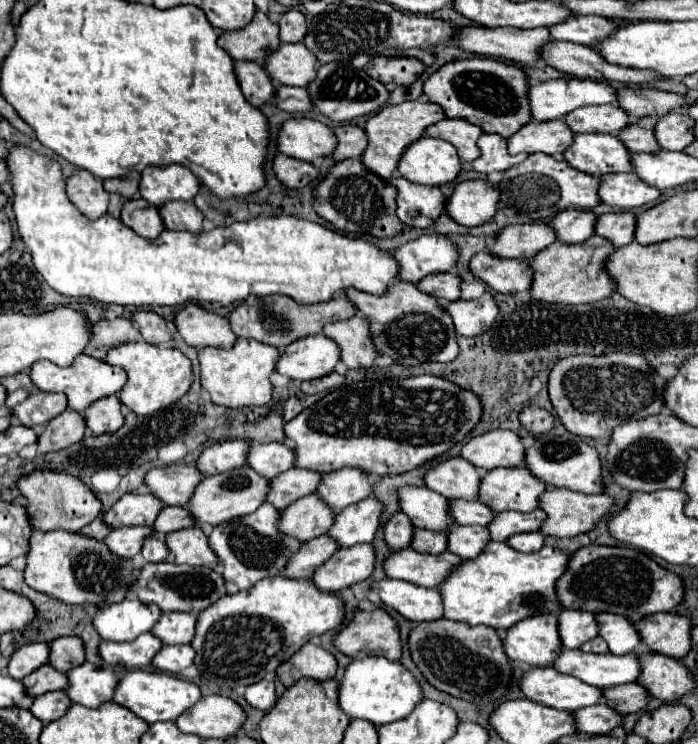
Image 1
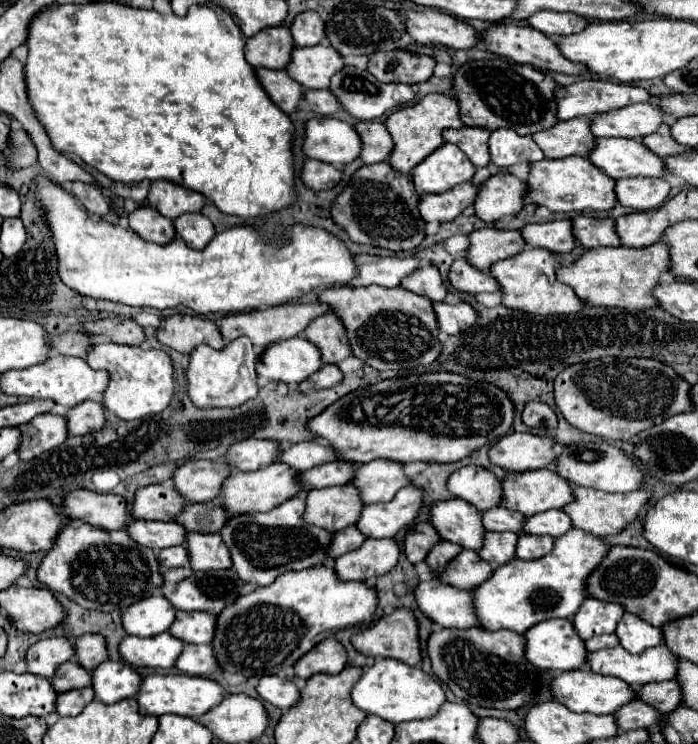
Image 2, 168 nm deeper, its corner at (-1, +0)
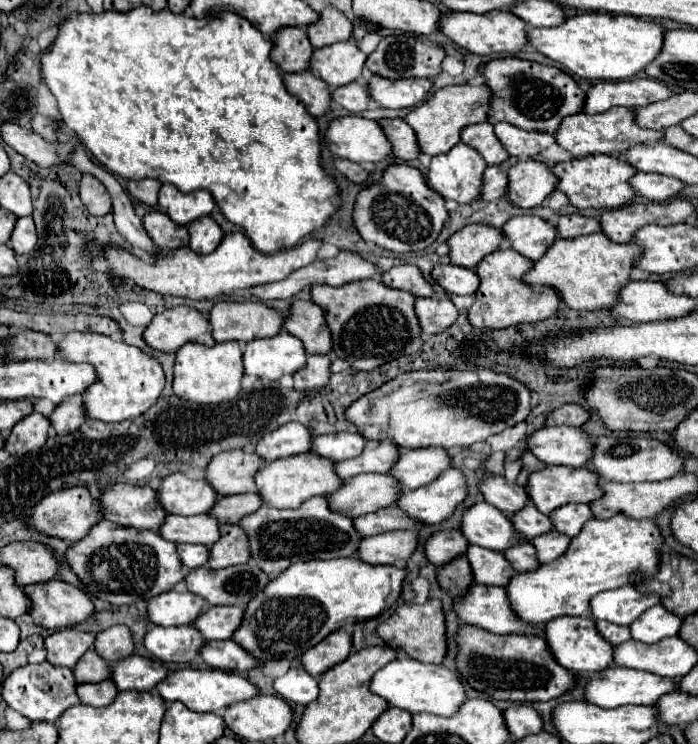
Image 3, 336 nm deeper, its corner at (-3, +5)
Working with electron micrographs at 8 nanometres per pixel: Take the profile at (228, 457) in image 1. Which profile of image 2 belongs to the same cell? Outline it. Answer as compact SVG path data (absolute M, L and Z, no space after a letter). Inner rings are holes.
M243 439L231 445L227 453L227 463L239 471L257 471L277 461L281 443L273 439Z

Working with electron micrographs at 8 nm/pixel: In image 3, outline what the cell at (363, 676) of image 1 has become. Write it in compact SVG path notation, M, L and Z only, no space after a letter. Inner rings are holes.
M395 658L387 666L379 668L369 680L369 690L389 702L389 706L407 710L411 714L429 712L437 716L451 716L465 700L465 688L457 676L439 664L423 664L413 658Z

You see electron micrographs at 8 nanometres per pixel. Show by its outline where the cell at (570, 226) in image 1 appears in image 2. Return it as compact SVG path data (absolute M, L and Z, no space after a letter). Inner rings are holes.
M549 221L549 223L533 223L521 229L521 237L529 247L547 249L551 253L571 253L575 247L575 239L571 239L571 221Z

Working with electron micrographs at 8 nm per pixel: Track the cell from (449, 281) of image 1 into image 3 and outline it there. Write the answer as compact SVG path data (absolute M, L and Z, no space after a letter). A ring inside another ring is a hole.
M413 264L393 266L383 274L383 282L391 288L409 290L411 294L417 294L417 296L433 296L431 282L427 282L423 272Z

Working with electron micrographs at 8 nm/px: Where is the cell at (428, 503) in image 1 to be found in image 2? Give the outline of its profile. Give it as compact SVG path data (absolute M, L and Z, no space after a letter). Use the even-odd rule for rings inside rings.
M449 499L435 503L431 507L431 517L433 527L445 541L475 551L483 547L485 527L481 523L481 513L465 499Z

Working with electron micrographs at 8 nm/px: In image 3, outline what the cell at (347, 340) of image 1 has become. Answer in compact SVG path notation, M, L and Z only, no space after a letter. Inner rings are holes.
M295 300L283 328L303 340L307 354L329 354L333 348L325 312L313 302Z

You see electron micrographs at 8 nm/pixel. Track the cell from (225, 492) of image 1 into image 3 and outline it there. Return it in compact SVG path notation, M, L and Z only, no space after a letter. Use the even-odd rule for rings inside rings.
M305 452L299 456L295 454L289 458L265 462L255 474L255 484L263 504L273 508L297 508L313 496L325 496L335 492L341 486L341 480L333 470L333 462L327 462L325 458L315 456L313 452Z

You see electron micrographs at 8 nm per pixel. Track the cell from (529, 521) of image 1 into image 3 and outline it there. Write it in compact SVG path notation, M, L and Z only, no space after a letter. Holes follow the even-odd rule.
M569 504L569 506L559 506L557 510L553 510L549 518L553 518L553 530L573 538L575 534L579 534L583 524L589 518L593 518L593 514L589 510L589 504Z

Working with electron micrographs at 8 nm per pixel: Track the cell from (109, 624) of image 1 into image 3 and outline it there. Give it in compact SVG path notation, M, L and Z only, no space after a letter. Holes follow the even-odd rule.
M165 592L147 600L147 618L155 626L181 626L193 624L207 604L191 592Z

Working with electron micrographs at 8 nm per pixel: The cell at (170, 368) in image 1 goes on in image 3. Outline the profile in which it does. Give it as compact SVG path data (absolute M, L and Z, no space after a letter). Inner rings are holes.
M69 332L59 342L59 348L63 358L71 362L89 362L99 374L99 380L89 386L83 396L85 412L91 418L99 418L103 422L123 422L137 418L147 412L163 392L165 372L159 360L151 354L145 354L137 346L95 332Z

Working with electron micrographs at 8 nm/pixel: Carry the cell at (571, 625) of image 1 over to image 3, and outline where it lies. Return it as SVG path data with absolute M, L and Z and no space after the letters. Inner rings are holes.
M621 586L591 598L591 618L629 626L657 602L659 598L655 594L641 594L633 586Z

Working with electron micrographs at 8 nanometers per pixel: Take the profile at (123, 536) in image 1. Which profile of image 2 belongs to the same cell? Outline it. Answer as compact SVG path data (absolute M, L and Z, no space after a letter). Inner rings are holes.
M133 521L127 531L137 543L141 543L143 547L151 547L153 551L183 545L187 535L187 529L177 521Z

